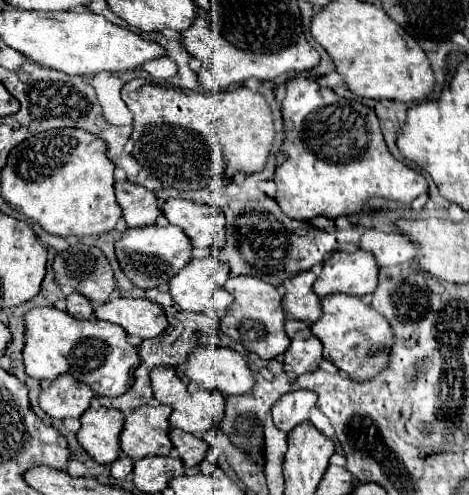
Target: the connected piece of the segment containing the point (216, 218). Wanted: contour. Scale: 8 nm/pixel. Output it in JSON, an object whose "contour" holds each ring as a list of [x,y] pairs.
{"contour":[[[168,199],[164,205],[162,205],[162,215],[176,227],[180,227],[190,239],[192,239],[192,245],[198,247],[198,249],[212,249],[214,245],[218,247],[224,247],[224,241],[226,241],[226,221],[224,221],[224,213],[220,213],[218,209],[210,207],[210,205],[196,205],[192,201],[186,201],[186,199]]]}

